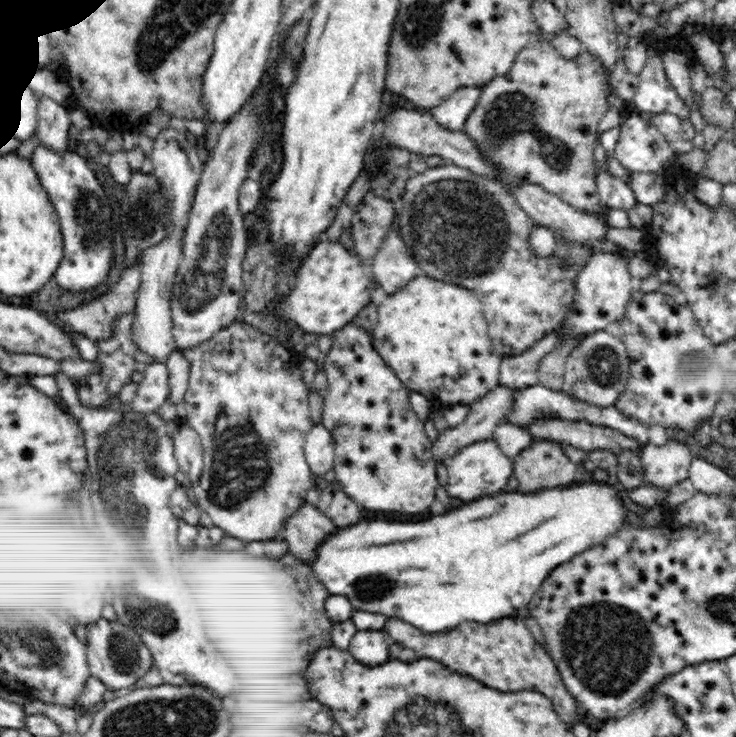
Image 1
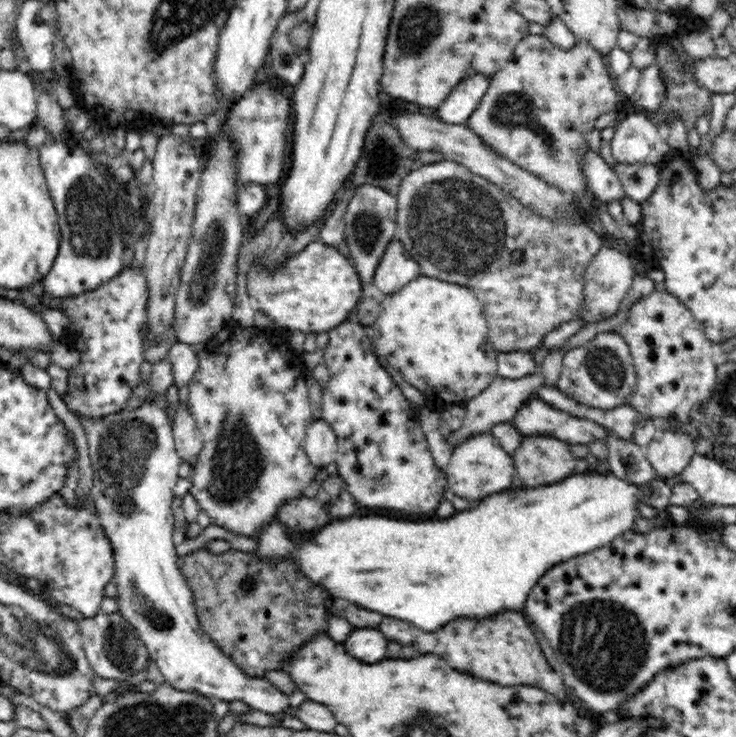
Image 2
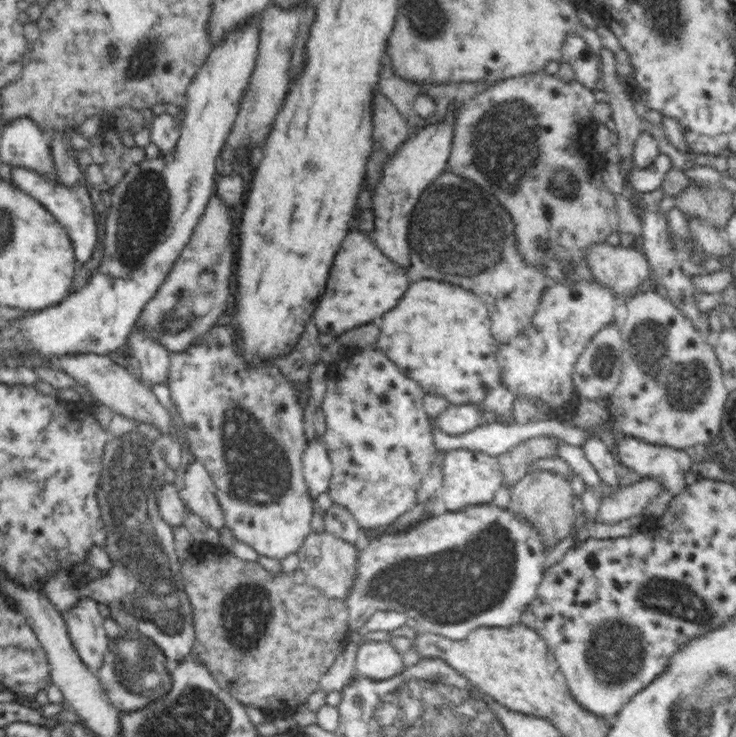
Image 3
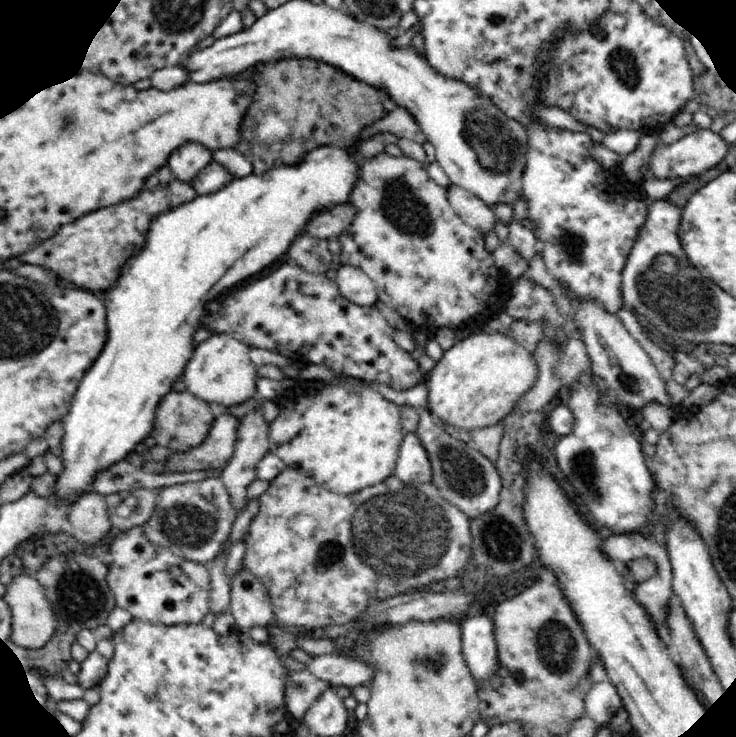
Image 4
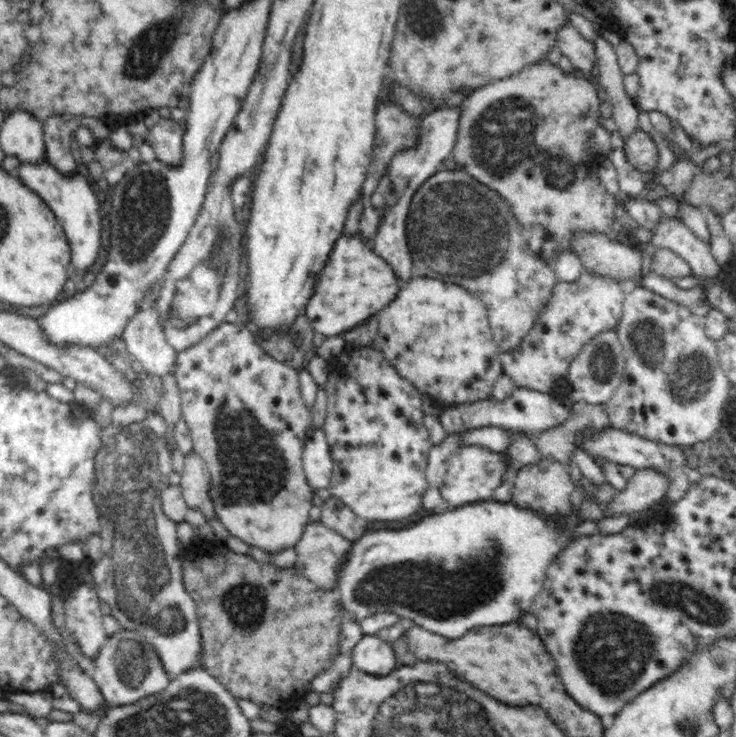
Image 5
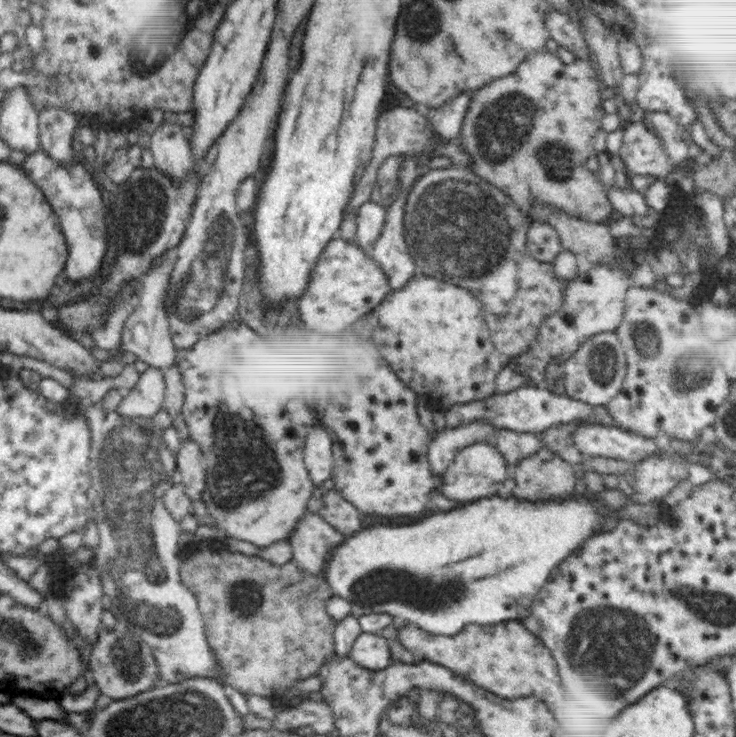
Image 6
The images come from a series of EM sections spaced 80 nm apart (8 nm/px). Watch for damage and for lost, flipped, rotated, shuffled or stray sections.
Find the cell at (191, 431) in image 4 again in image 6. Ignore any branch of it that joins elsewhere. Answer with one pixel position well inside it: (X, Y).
(546, 477)

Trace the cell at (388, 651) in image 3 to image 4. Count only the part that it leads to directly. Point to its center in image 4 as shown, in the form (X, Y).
(187, 161)

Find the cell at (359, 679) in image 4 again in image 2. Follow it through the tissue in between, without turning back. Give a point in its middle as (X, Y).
(605, 185)

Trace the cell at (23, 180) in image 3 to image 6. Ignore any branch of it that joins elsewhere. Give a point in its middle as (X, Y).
(71, 191)

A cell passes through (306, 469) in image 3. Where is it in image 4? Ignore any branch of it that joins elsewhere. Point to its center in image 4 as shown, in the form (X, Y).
(352, 283)

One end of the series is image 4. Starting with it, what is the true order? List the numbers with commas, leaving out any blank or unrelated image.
4, 2, 1, 6, 5, 3

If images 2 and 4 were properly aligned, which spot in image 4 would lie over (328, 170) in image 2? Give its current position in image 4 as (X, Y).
(530, 490)

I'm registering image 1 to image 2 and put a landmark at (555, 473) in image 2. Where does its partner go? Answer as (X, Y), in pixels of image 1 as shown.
(555, 473)

